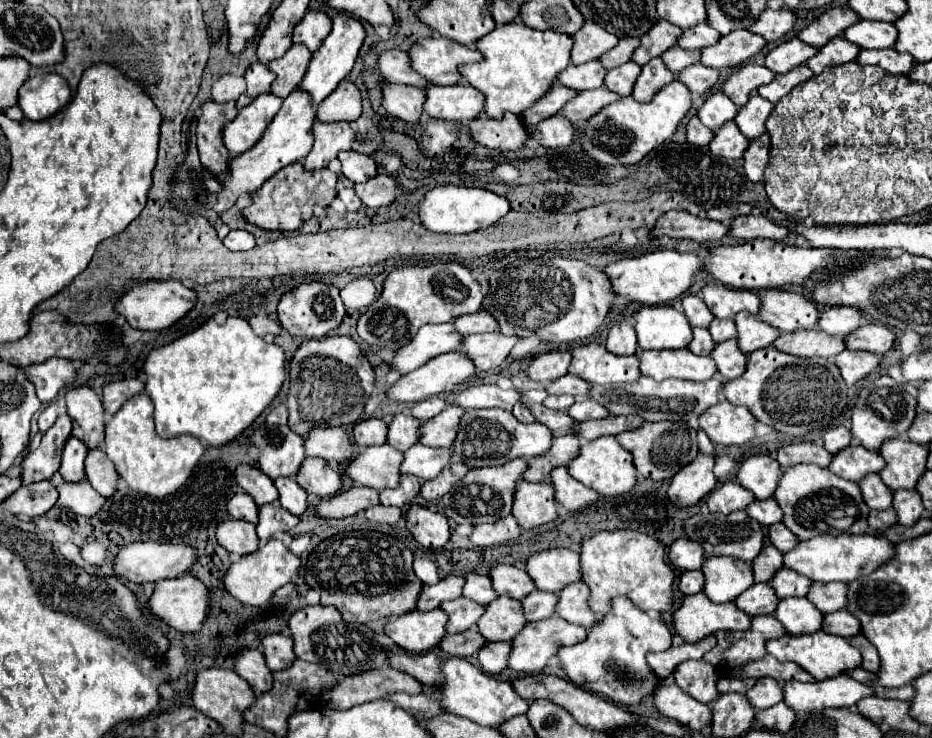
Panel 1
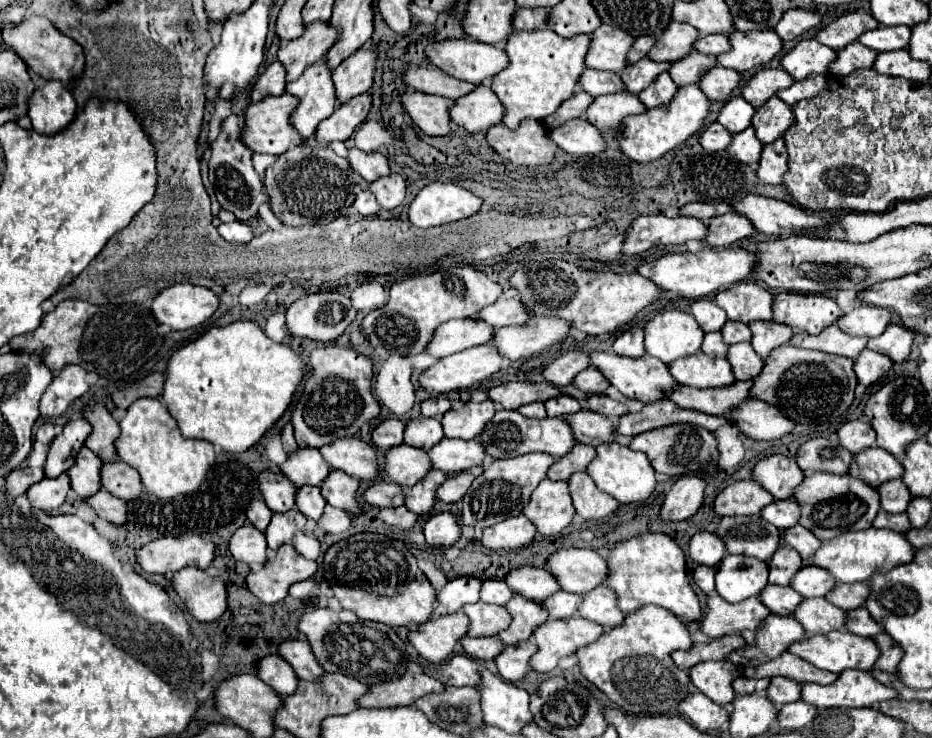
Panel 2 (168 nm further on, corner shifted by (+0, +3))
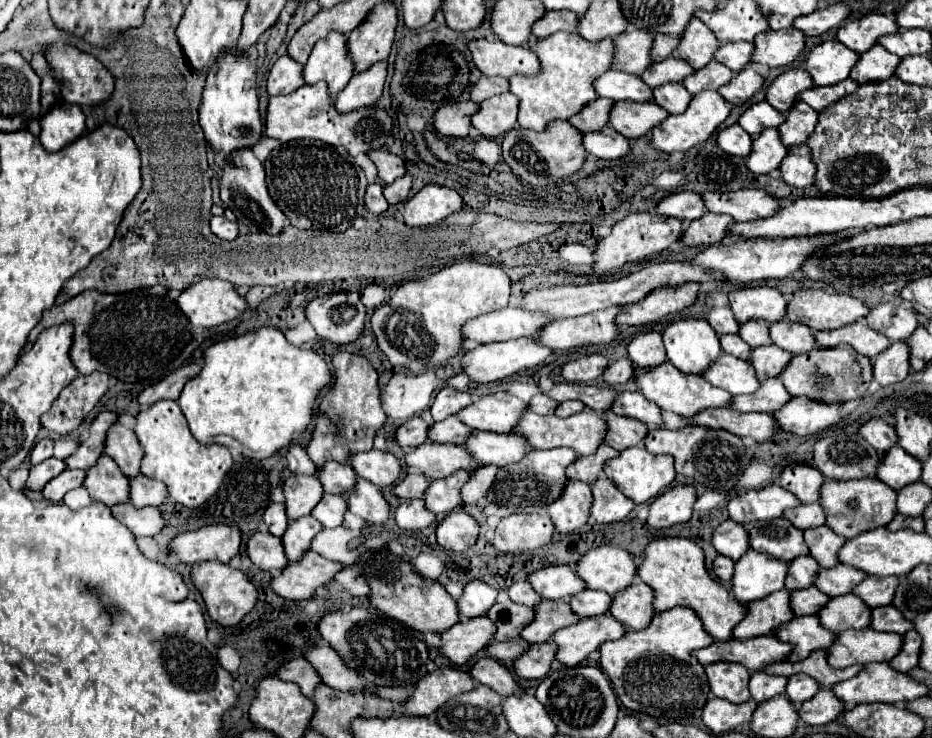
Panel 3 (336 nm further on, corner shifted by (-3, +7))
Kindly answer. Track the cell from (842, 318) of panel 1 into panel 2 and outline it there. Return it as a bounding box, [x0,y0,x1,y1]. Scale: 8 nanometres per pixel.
[839,306,891,336]

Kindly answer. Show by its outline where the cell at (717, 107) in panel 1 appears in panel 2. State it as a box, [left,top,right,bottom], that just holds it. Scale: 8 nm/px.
[717,96,755,134]

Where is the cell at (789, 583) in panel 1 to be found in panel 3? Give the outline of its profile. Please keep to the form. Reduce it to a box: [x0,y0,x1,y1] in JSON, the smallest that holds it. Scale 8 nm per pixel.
[816,564,868,598]

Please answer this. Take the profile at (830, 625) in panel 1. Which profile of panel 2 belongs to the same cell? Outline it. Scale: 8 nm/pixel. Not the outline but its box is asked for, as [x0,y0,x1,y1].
[845,608,883,636]

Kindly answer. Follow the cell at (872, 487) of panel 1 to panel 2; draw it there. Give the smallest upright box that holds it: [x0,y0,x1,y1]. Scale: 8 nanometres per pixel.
[875,480,913,514]

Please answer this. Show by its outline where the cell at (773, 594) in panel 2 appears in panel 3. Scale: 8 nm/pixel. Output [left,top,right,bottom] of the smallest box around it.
[790,586,830,616]

